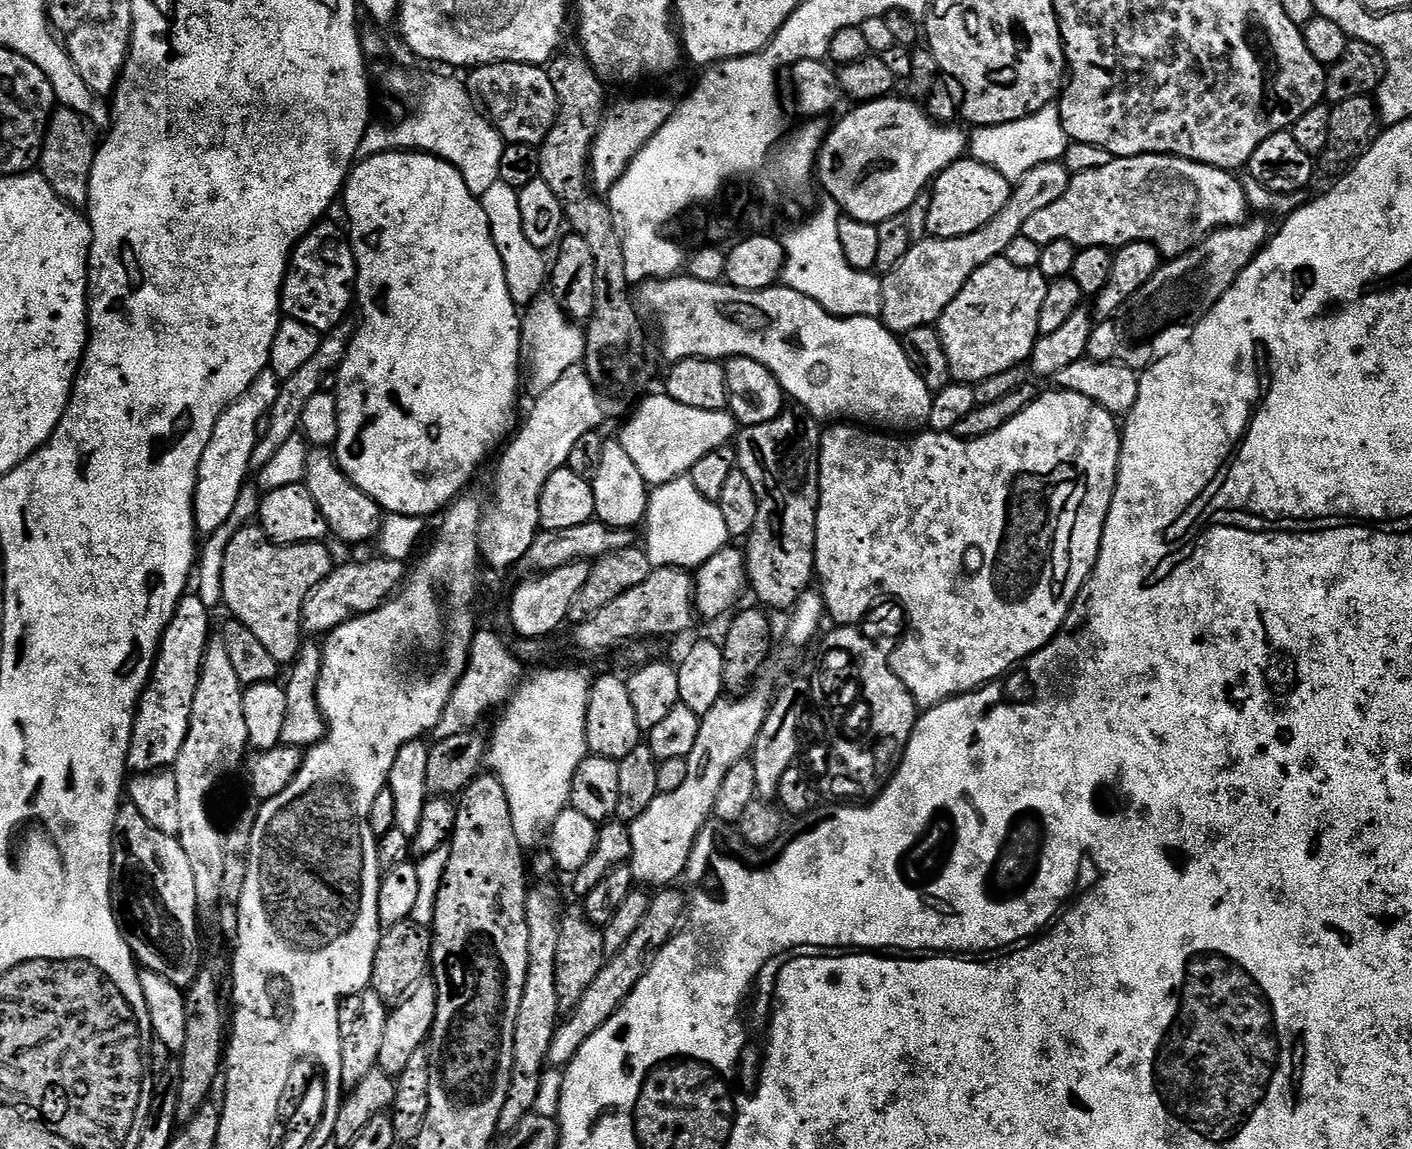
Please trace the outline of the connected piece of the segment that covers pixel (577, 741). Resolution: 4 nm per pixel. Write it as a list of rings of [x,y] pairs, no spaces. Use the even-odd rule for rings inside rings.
[[[572,668],[552,672],[549,676],[536,676],[533,680],[526,681],[513,694],[500,725],[493,730],[492,736],[490,735],[486,764],[491,775],[497,776],[506,790],[518,842],[526,850],[538,847],[543,840],[545,843],[546,833],[558,818],[558,814],[562,814],[562,810],[569,807],[568,799],[574,774],[585,756],[589,755],[586,742],[586,710],[591,693],[590,680]]]

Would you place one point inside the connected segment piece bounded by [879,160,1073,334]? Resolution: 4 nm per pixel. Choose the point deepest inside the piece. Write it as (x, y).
(916, 293)

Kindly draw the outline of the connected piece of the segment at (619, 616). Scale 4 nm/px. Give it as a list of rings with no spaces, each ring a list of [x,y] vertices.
[[[653,568],[650,578],[642,582],[642,586],[634,586],[634,590],[626,590],[622,598],[614,598],[610,606],[598,610],[592,620],[575,625],[576,644],[584,652],[592,656],[600,656],[603,652],[612,652],[615,648],[631,645],[633,642],[647,641],[647,636],[680,636],[692,624],[692,608],[697,607],[698,597],[694,576],[687,568]]]

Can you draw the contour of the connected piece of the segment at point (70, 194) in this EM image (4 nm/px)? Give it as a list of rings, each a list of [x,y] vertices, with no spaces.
[[[63,106],[53,111],[48,120],[48,133],[44,135],[44,145],[38,165],[39,175],[64,200],[65,204],[71,204],[73,208],[80,210],[87,205],[90,194],[90,174],[94,166],[94,158],[98,147],[95,140],[94,129],[82,114]]]

